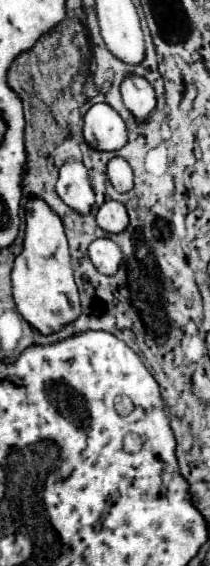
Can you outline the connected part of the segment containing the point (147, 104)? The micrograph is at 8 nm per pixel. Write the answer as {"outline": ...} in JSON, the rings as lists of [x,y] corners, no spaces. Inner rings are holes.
{"outline":[[[133,73],[125,75],[123,83],[121,83],[121,95],[123,95],[123,103],[125,107],[135,115],[135,119],[143,121],[153,109],[155,109],[155,91],[153,85],[143,79],[137,77]]]}

